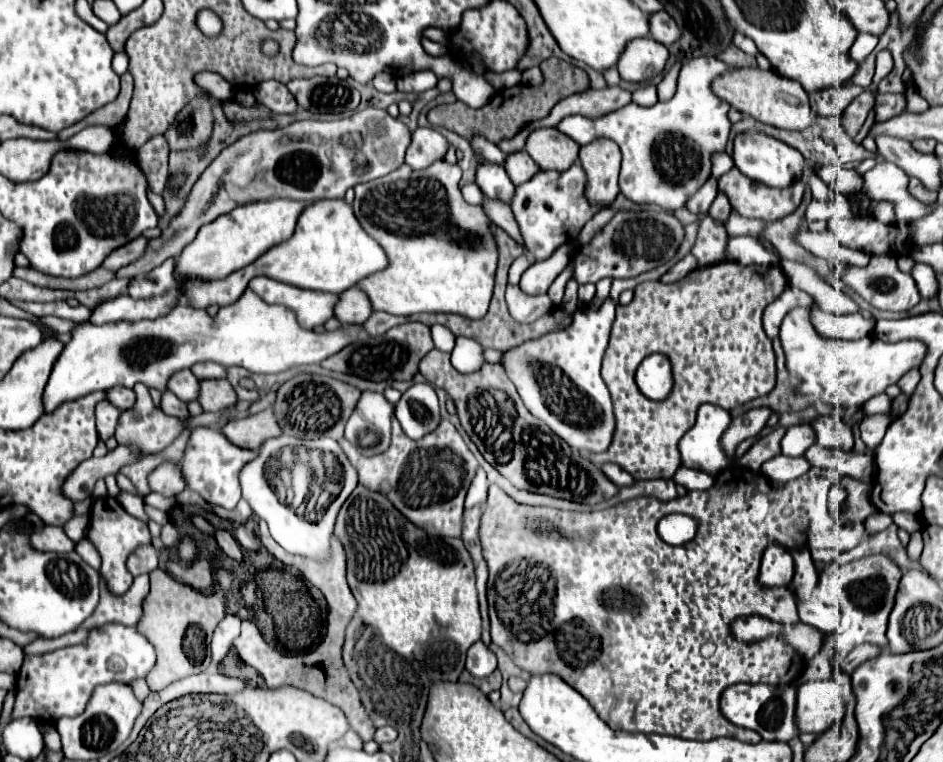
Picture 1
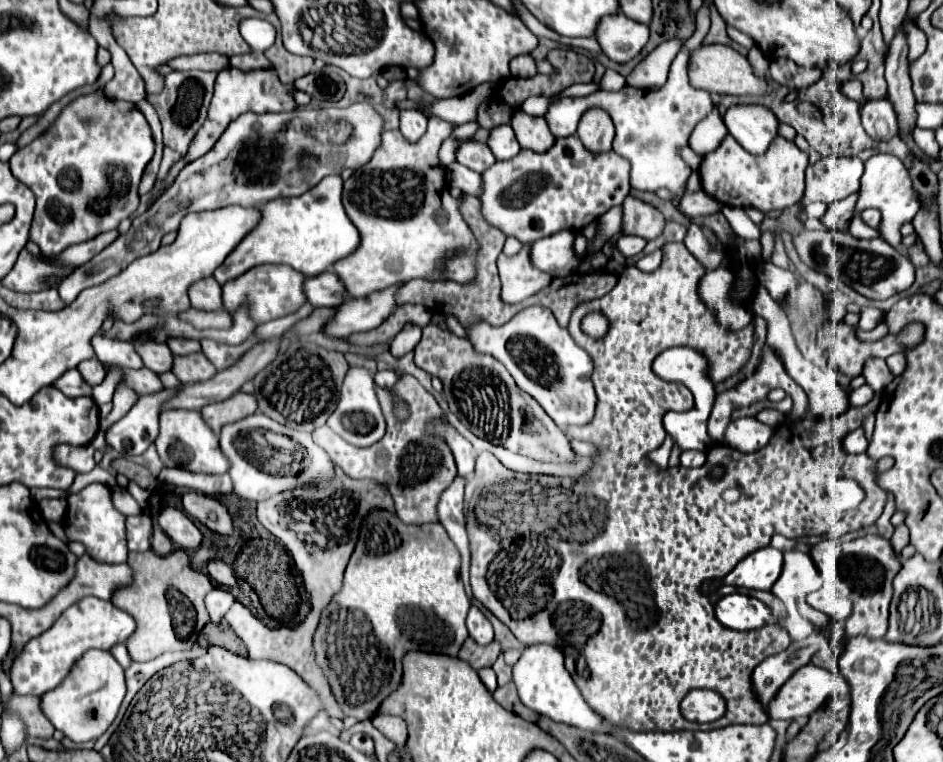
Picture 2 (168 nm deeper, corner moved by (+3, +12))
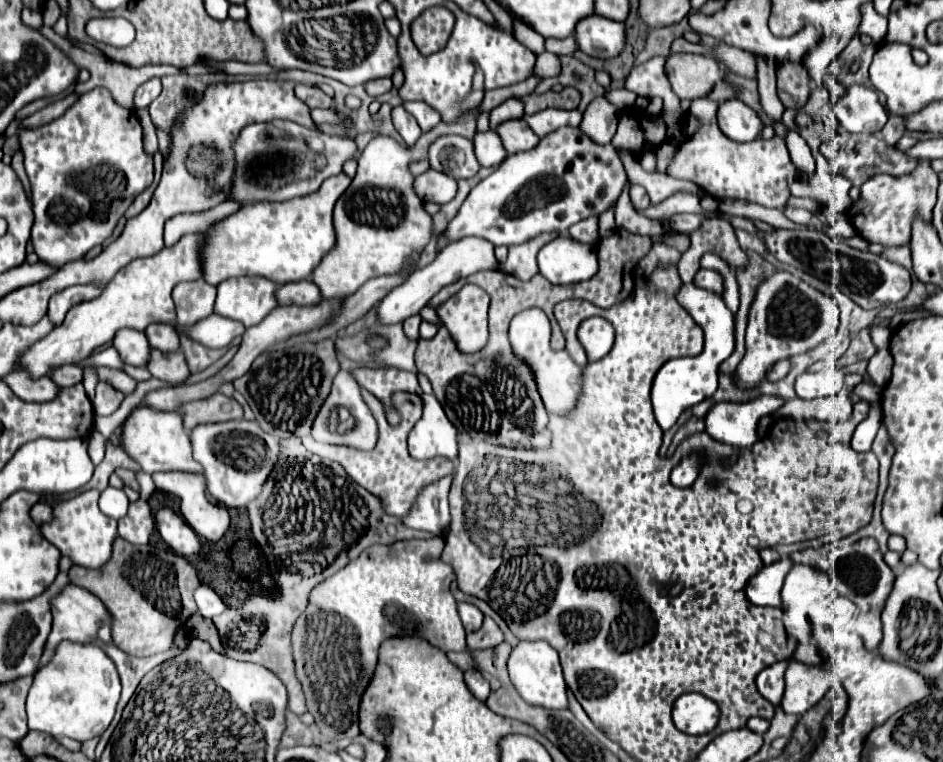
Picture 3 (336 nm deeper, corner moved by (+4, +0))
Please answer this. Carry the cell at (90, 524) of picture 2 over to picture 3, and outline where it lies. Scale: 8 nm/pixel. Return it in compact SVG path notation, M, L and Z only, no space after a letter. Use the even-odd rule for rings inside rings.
M88 489L68 501L62 501L58 505L54 505L54 521L48 525L42 525L42 535L46 535L46 539L58 547L58 551L66 557L70 557L76 565L80 567L88 567L88 569L98 569L104 563L110 561L112 557L112 545L118 537L116 531L116 521L106 517L100 509L98 509L98 497L100 491L96 489Z

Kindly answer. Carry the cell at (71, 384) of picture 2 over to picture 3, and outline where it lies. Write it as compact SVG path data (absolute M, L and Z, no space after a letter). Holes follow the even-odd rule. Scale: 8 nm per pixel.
M12 371L4 377L4 381L24 401L46 403L46 401L56 399L58 393L60 393L60 387L50 377L38 379L38 383L30 383L30 379L26 379L26 375L14 375L14 371Z

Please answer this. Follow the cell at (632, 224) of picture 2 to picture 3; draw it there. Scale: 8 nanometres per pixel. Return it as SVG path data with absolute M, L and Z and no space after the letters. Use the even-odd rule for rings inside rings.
M632 185L632 187L630 187L630 201L632 201L632 207L634 207L636 211L644 211L644 209L648 209L648 205L650 205L644 187L640 187L640 185Z

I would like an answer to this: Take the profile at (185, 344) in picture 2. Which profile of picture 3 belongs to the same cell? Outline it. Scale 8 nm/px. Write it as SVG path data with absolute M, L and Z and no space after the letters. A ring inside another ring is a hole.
M156 323L154 327L148 327L144 333L150 339L150 345L162 353L174 353L180 349L180 337L176 335L174 327L162 327L162 323Z

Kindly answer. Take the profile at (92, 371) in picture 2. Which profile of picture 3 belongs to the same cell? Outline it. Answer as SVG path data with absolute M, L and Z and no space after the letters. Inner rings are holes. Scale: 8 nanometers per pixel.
M60 367L58 371L54 371L52 379L60 385L60 387L72 387L82 383L84 379L84 371L80 367Z

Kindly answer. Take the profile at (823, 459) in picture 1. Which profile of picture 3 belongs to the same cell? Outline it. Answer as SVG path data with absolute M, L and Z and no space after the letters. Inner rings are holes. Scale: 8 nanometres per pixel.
M872 403L872 411L870 415L856 427L854 437L852 437L852 449L856 453L866 453L870 451L870 445L876 437L876 431L880 427L880 419L882 419L882 411L880 411L880 403Z

